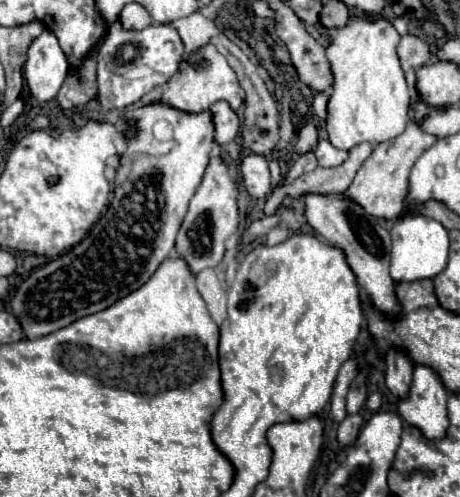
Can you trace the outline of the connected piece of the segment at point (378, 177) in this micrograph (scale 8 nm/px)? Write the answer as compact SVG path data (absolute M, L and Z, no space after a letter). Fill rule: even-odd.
M409 120L407 130L401 136L375 146L373 154L359 168L353 184L347 188L345 194L351 194L351 198L355 198L355 202L359 202L371 216L387 218L387 220L397 218L405 208L405 198L409 196L411 166L423 154L423 150L433 146L435 140L437 136L427 134L415 120Z

